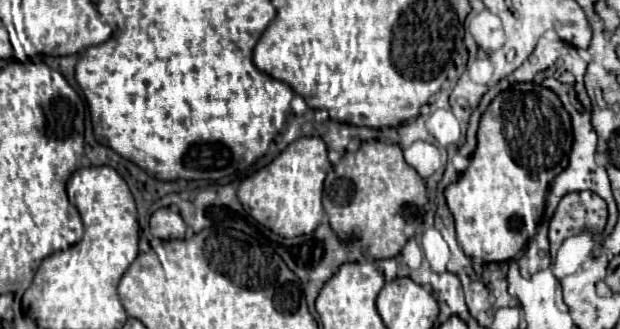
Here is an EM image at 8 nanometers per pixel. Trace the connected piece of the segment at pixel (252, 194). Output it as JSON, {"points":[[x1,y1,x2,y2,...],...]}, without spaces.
{"points":[[312,136,312,138,298,138,296,142,292,142,284,152,280,152,268,166,264,166,262,170,258,170,256,174,252,174,250,178,246,178,240,188,238,188,238,200,242,202,244,210,262,226,266,226,268,230,272,230,278,236,284,238,294,238,294,236,302,236,302,234,310,234,316,230,316,226,320,224,320,220,324,218,324,208,322,208,322,184,324,178,330,170,330,160,328,160,328,151,326,144,322,138]]}

